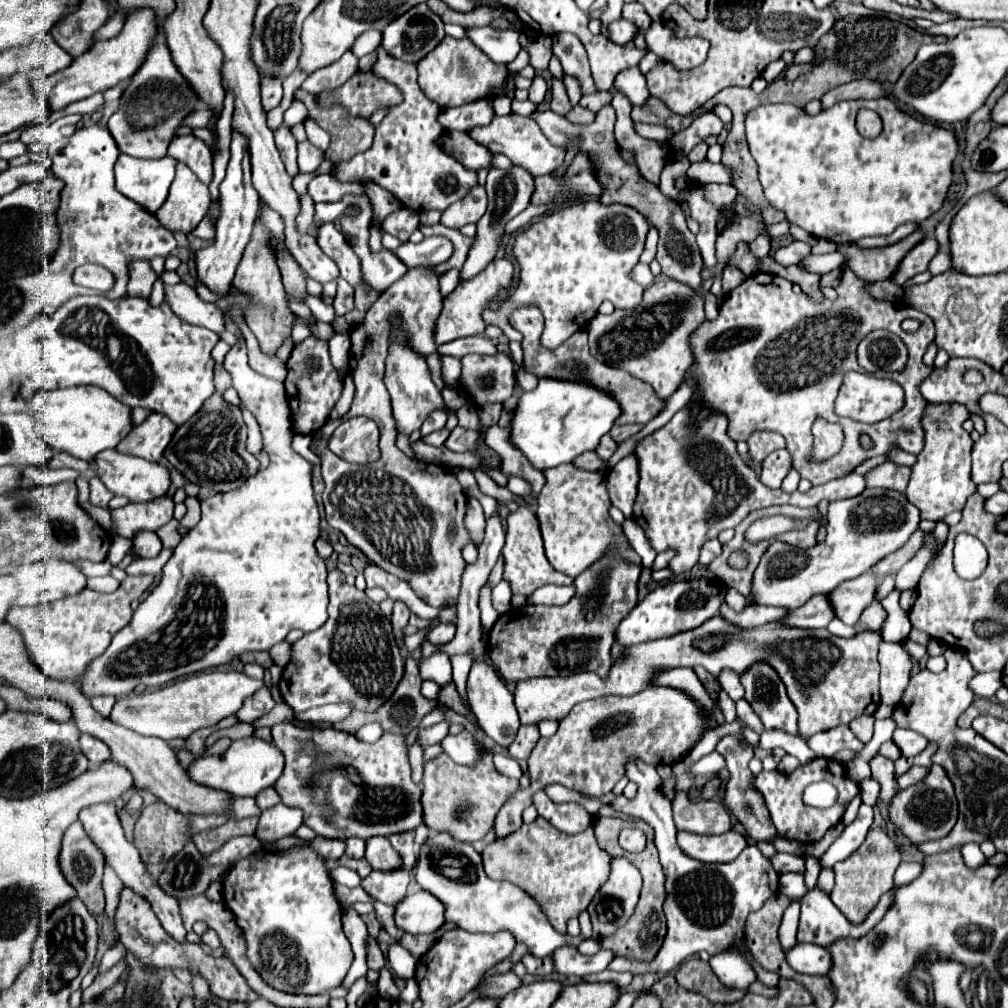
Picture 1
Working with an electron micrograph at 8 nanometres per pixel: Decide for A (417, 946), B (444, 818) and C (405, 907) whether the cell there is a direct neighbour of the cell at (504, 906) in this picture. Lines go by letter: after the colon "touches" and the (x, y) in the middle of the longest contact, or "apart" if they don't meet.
A: touches (452, 923)
B: touches (453, 837)
C: touches (439, 900)

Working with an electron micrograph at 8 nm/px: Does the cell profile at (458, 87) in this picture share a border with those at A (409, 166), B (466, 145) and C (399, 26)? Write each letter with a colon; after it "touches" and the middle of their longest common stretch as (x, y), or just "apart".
A: touches (423, 91)
B: apart
C: touches (433, 49)

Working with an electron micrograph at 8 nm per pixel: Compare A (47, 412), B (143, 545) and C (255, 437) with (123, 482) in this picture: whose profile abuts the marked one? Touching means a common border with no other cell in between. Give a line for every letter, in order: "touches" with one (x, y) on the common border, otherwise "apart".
A: touches (101, 451)
B: apart
C: apart

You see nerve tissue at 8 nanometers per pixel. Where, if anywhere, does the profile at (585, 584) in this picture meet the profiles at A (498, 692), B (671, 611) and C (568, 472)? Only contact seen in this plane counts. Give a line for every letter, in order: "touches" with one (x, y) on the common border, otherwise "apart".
A: touches (497, 670)
B: touches (623, 619)
C: touches (608, 555)

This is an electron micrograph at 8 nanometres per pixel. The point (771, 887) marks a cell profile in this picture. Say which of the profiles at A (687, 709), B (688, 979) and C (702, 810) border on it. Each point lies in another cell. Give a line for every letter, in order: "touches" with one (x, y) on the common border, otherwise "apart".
A: touches (635, 757)
B: touches (683, 961)
C: touches (672, 815)

